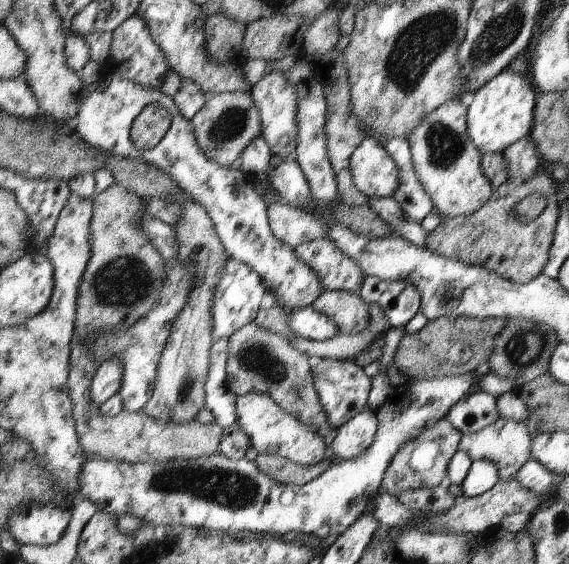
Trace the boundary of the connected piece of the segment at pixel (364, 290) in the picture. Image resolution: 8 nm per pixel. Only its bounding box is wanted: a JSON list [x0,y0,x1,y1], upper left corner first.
[358,276,421,327]

